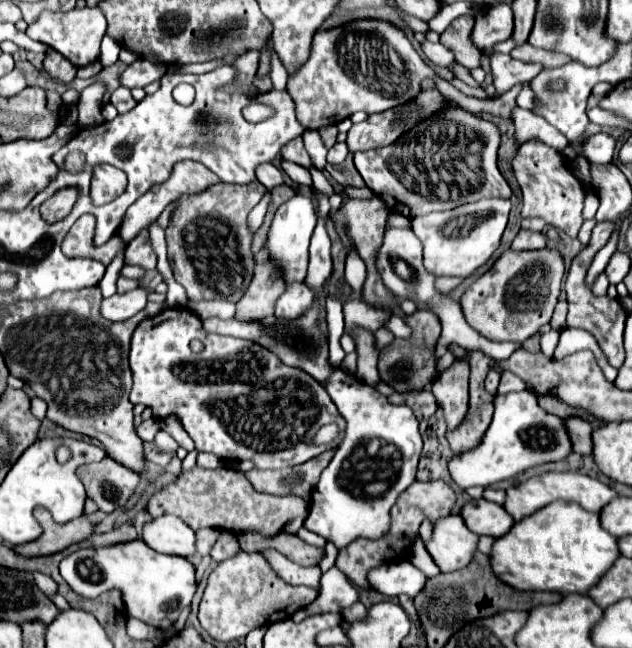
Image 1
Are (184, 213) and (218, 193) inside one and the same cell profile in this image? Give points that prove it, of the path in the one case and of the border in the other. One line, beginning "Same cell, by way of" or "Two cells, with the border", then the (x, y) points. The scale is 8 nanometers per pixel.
Same cell, by way of (201, 201)

